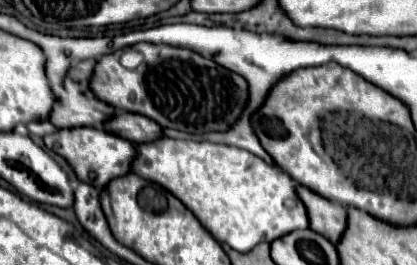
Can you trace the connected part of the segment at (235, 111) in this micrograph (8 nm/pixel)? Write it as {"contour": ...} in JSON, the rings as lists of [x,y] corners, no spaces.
{"contour":[[[140,42],[134,48],[144,54],[144,62],[136,70],[128,70],[118,62],[120,54],[122,54],[122,50],[118,50],[118,52],[102,56],[96,62],[94,74],[90,78],[90,90],[98,98],[102,98],[110,106],[114,106],[114,110],[136,112],[136,114],[142,114],[142,116],[154,120],[156,124],[160,124],[164,128],[176,128],[176,130],[184,130],[190,134],[204,134],[204,132],[212,132],[212,130],[222,132],[222,130],[228,130],[238,120],[238,116],[248,100],[248,84],[242,76],[218,66],[216,62],[212,62],[208,58],[202,58],[200,54],[196,54],[188,48],[174,48],[174,46],[146,44],[146,42]]]}

